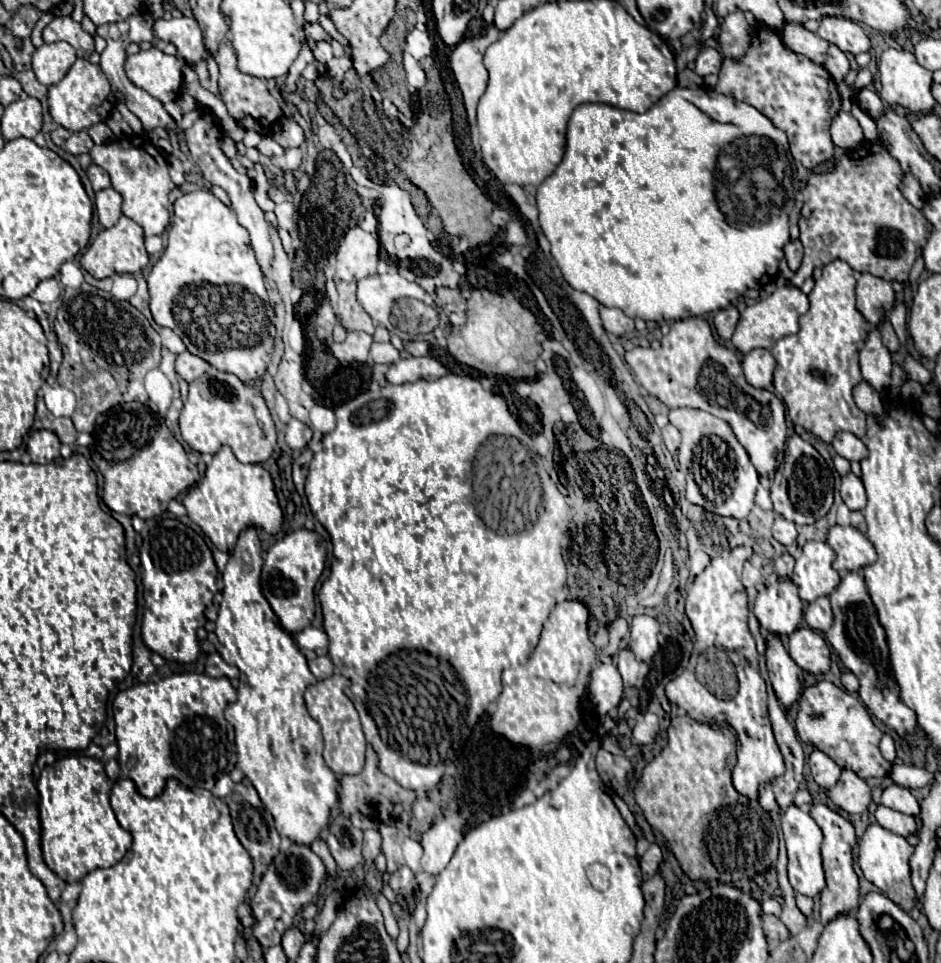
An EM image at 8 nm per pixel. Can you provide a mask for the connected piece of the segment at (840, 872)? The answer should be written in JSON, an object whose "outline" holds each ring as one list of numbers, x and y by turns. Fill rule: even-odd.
{"outline":[[810,803,810,815,824,831,822,859,824,859,824,871,826,871,826,887,820,893,820,903,822,903,820,917,822,917,822,923,826,925,838,913,854,915,854,911,858,907,858,875,854,873,854,863,852,863,852,847,856,843,856,835,854,835,852,823,848,819,844,819,840,813,832,811,824,803]]}

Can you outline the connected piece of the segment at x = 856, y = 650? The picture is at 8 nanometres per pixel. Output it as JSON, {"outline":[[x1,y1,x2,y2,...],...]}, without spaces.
{"outline":[[844,571,840,585,830,595,830,603,834,611,834,623,824,633,826,639,838,653,842,665,858,677,860,681,858,695,862,703,880,723,886,725,888,731,892,731,898,737,900,745,910,753,914,749,914,743,910,741,910,737,918,729,916,713,912,713,912,709,908,709,908,705,900,701,900,687,896,685,892,663,888,657,888,637,884,633,884,627,880,625,880,619,876,617,876,607,872,605,872,599,868,597,864,577,858,571]]}

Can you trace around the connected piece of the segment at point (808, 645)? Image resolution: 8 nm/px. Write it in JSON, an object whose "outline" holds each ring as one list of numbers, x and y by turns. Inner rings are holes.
{"outline":[[798,627,788,641,788,653,808,673,820,675,830,669,830,649,824,641,824,635,810,629]]}

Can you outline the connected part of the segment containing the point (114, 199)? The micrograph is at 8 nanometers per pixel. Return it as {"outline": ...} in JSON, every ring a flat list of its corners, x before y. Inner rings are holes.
{"outline":[[108,187,108,189,98,191,94,201,96,201,96,213,98,213,100,223,104,227,112,227,122,215,122,211,120,211,120,205,122,205,120,193,114,191,112,187]]}

